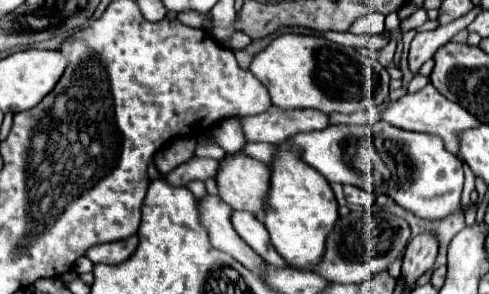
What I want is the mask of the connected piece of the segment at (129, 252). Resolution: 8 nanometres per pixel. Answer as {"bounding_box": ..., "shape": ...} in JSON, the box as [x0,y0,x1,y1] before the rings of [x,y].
{"bounding_box":[86,235,138,265],"shape":[[[134,235],[130,239],[124,239],[124,241],[96,245],[96,249],[90,247],[90,251],[86,253],[86,257],[92,263],[108,263],[108,265],[114,265],[114,263],[122,263],[128,257],[132,257],[134,251],[136,251],[136,247],[138,247],[138,235]]]}

